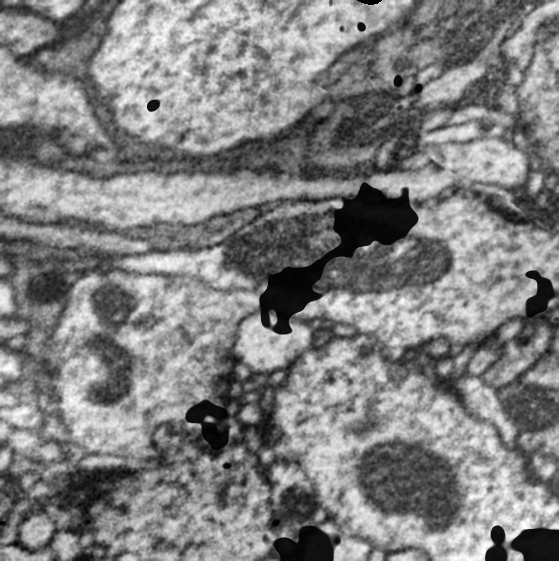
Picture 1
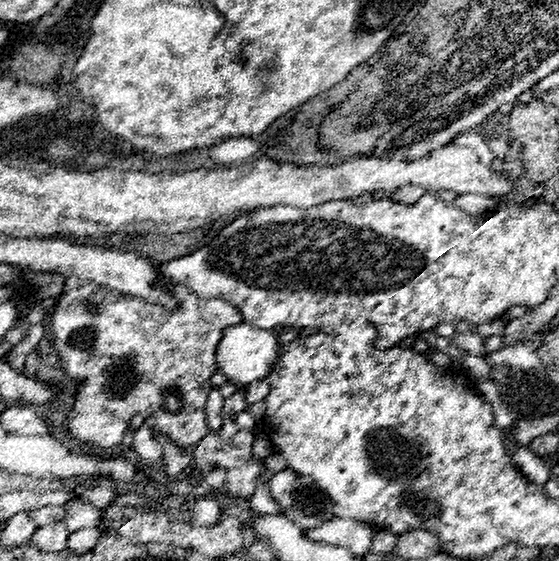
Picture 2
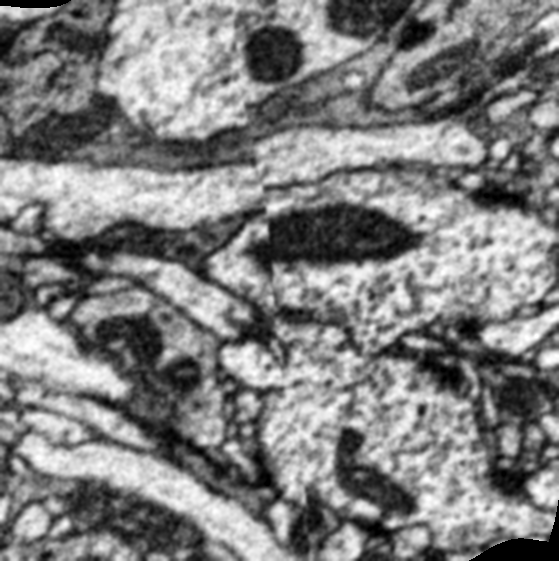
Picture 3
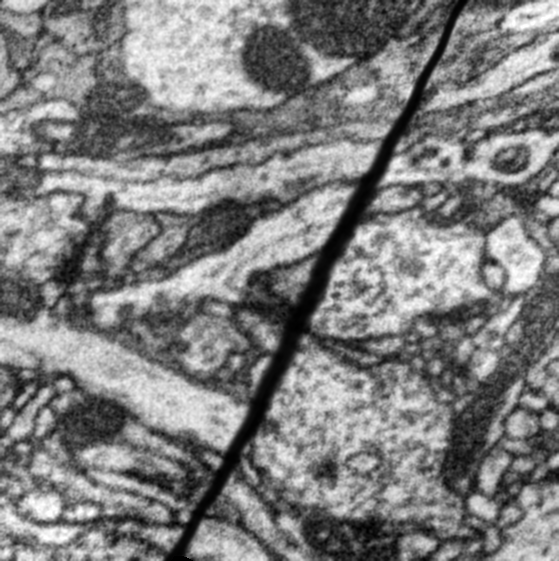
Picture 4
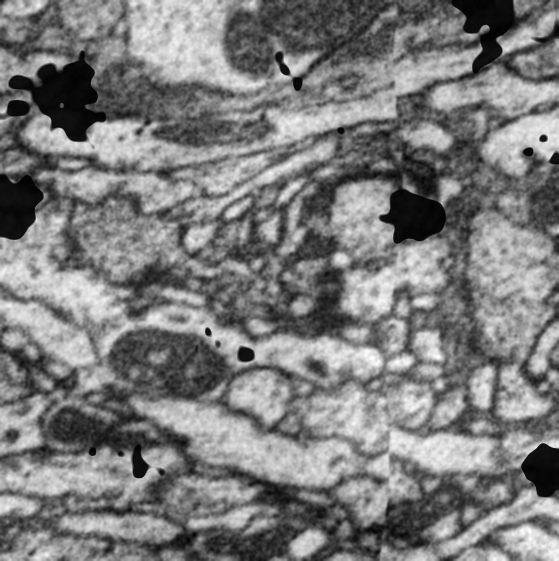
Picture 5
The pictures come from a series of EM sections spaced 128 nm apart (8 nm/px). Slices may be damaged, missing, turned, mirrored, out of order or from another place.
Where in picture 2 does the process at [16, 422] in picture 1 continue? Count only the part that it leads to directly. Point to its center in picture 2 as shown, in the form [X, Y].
[26, 421]

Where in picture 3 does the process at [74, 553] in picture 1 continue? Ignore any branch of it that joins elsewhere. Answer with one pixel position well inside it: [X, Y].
[63, 526]

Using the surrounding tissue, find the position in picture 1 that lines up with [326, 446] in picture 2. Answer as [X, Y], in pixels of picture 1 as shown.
[325, 463]

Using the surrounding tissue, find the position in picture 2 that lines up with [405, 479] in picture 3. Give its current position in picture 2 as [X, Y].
[417, 478]

